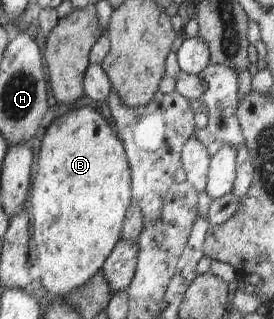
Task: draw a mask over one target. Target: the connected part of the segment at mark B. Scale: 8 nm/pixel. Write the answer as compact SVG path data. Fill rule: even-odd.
M75 105L54 119L42 138L36 168L29 207L32 211L31 236L41 270L37 286L43 286L43 292L50 299L65 298L103 268L104 261L121 239L125 214L133 200L131 168L115 129L90 105Z

